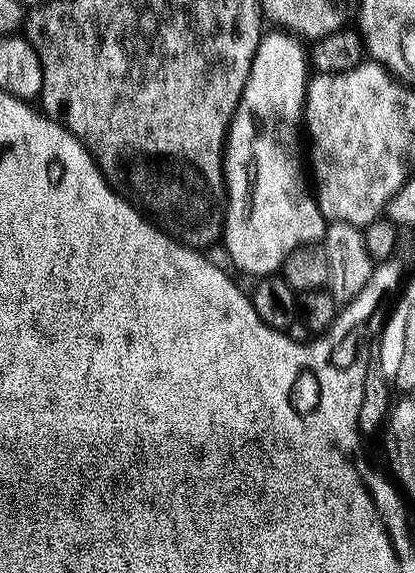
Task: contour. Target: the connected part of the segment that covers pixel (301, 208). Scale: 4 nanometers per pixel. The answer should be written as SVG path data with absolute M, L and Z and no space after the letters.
M286 32L271 33L264 37L253 60L249 84L235 113L231 131L227 133L227 153L223 156L228 203L222 245L233 256L235 270L252 274L255 280L278 275L285 260L293 256L298 246L322 243L327 237L329 225L312 193L313 186L305 169L304 151L303 154L299 151L299 134L301 138L307 109L309 54L307 50L303 51L304 43L298 37Z

